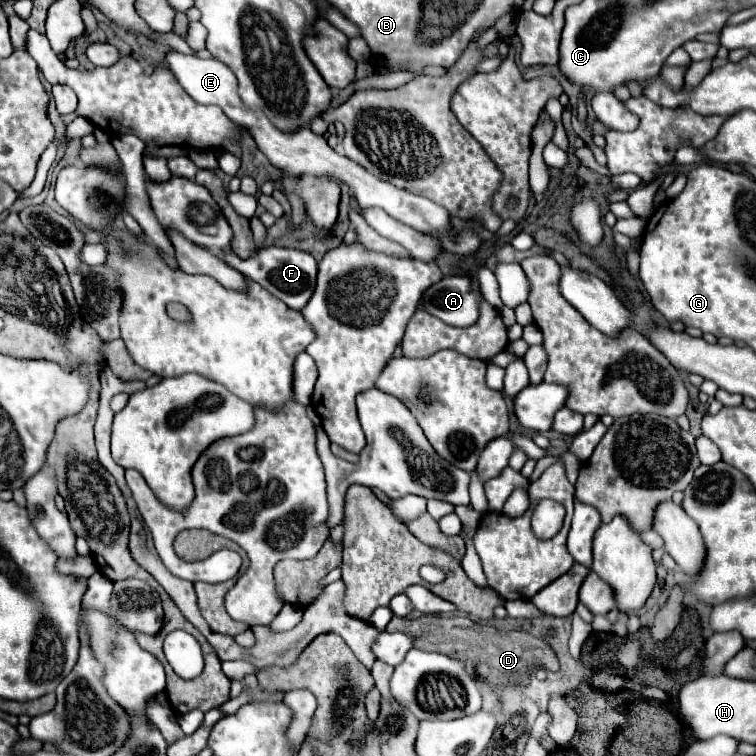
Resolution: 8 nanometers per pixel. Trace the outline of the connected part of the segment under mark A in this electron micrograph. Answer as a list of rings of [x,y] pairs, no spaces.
[[[455,275],[431,285],[423,293],[421,307],[447,325],[469,327],[479,317],[479,299],[481,293],[471,289],[471,279],[467,275]]]

